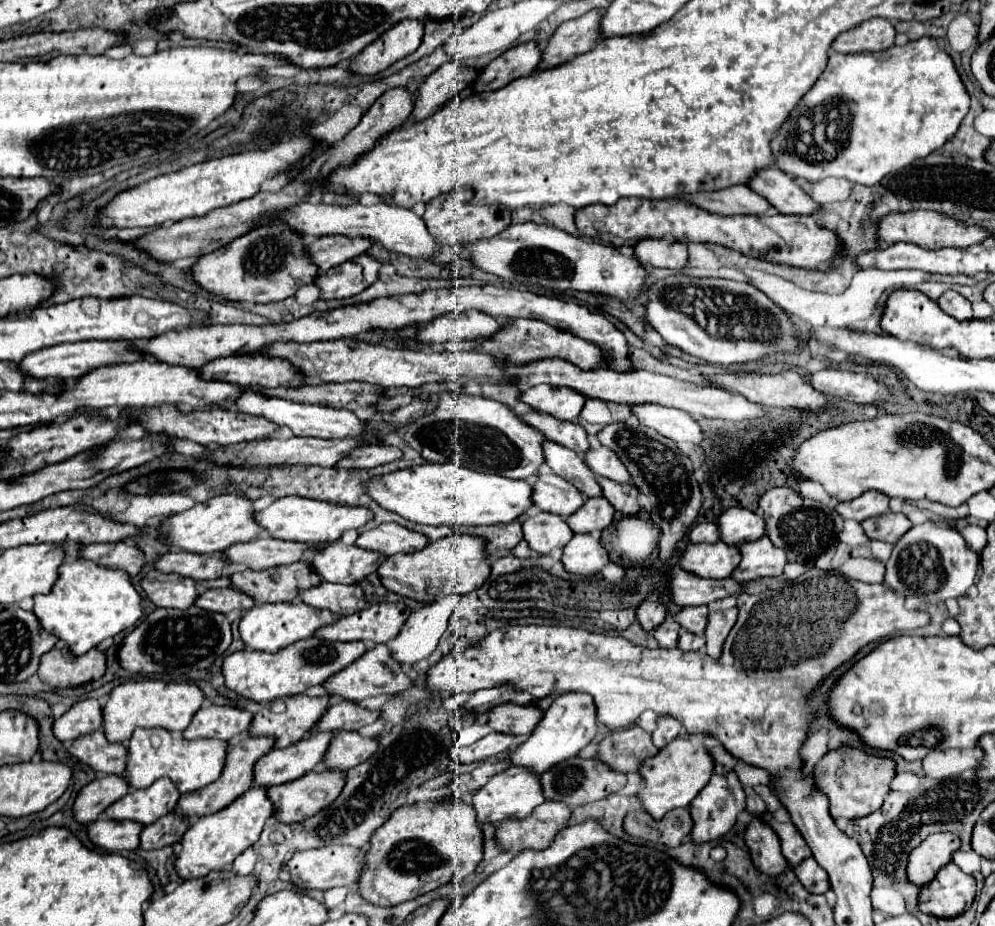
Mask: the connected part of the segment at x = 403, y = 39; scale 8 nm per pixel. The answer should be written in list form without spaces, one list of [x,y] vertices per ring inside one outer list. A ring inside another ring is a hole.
[[[401,20],[391,30],[381,34],[371,42],[357,60],[351,62],[351,68],[361,74],[377,74],[397,62],[399,58],[415,52],[421,44],[425,24],[417,20]]]

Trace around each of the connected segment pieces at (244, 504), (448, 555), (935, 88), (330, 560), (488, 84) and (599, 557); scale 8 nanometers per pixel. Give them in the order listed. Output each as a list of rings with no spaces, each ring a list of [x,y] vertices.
[[[223,494],[209,498],[203,504],[195,504],[187,512],[179,512],[167,518],[163,526],[165,524],[169,526],[169,530],[165,532],[165,540],[171,546],[197,554],[223,554],[229,546],[239,542],[251,542],[263,532],[263,528],[255,520],[255,510],[251,500],[239,494]]]
[[[451,534],[447,538],[429,542],[427,548],[421,552],[389,556],[377,572],[387,590],[419,602],[433,602],[453,592],[469,594],[477,590],[491,574],[491,566],[485,562],[487,558],[485,548],[487,548],[487,540],[479,536]]]
[[[919,38],[905,46],[891,46],[883,52],[837,54],[827,60],[825,70],[771,138],[775,166],[807,182],[835,176],[853,184],[873,186],[889,172],[909,166],[941,148],[959,128],[969,110],[969,94],[955,70],[951,56],[933,38]]]
[[[333,542],[327,548],[315,552],[311,564],[315,572],[327,582],[355,584],[375,572],[383,560],[385,556],[381,556],[379,552]]]
[[[535,40],[517,44],[481,70],[475,92],[497,90],[519,76],[529,76],[535,72],[539,62],[541,62],[541,48]]]
[[[573,536],[563,548],[561,562],[569,574],[595,576],[609,562],[609,554],[599,544],[597,536]]]

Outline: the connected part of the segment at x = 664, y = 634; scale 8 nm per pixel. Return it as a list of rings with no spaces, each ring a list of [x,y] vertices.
[[[667,614],[663,624],[659,624],[653,630],[653,636],[655,636],[655,640],[659,642],[661,648],[673,648],[677,644],[679,632],[681,632],[681,626],[675,622],[675,618],[671,614]]]

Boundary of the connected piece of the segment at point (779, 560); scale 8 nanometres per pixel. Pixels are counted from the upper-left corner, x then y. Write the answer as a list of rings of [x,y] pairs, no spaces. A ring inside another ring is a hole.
[[[767,536],[745,542],[741,546],[743,562],[735,568],[733,578],[739,582],[749,582],[765,576],[781,576],[787,564],[787,550],[777,548]]]

